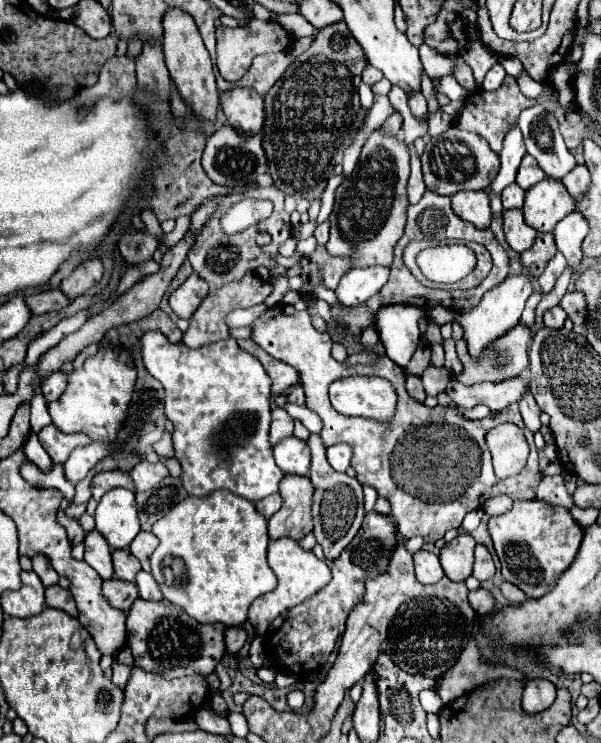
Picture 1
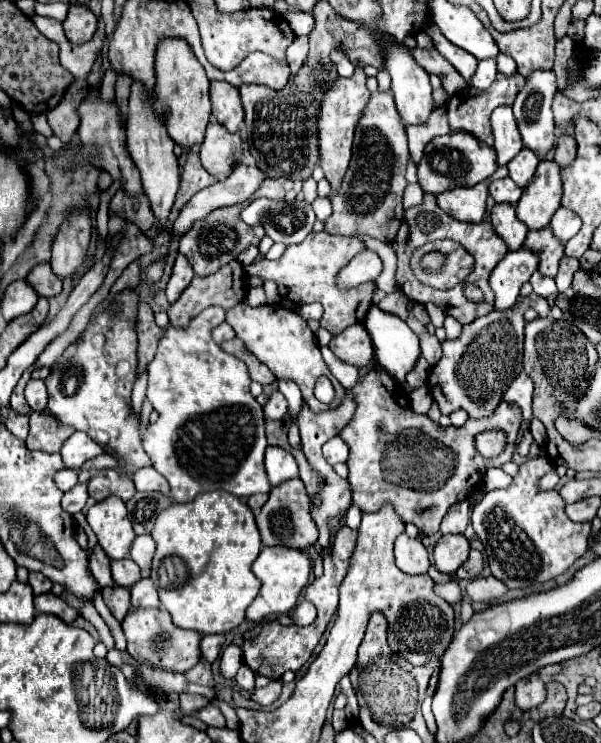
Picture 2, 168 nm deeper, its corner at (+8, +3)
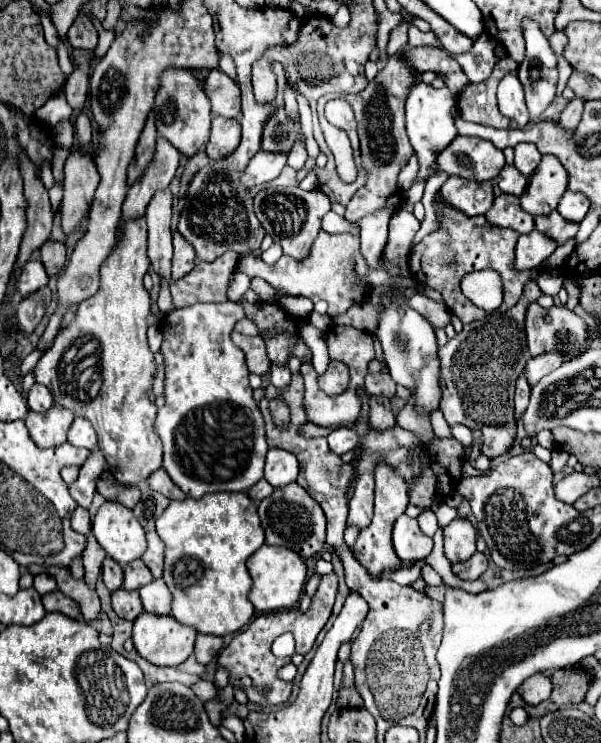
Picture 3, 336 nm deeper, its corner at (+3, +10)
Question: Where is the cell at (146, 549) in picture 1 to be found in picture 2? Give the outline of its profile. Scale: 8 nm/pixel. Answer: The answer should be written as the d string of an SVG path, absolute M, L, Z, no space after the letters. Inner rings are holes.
M140 535L134 539L130 549L130 559L142 569L142 577L150 577L150 565L156 551L156 543L150 535Z

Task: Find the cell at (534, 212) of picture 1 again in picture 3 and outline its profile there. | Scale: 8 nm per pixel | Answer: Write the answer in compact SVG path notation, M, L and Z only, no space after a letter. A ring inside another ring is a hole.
M545 154L529 178L525 194L521 196L521 208L527 210L531 216L547 216L557 210L557 204L567 190L567 172L563 170L561 162Z

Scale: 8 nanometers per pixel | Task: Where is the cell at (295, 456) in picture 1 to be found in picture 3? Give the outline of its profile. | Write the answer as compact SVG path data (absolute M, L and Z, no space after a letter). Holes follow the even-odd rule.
M271 448L267 452L267 460L265 460L265 480L273 486L285 486L289 482L295 482L299 474L299 462L297 458L281 448Z

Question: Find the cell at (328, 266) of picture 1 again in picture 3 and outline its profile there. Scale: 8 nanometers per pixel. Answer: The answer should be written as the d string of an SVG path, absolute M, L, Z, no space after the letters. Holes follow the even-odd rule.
M321 230L303 260L295 260L291 256L281 256L275 264L265 264L261 256L247 254L239 258L237 270L245 272L251 278L263 278L269 282L279 294L287 296L305 296L313 302L325 300L329 304L327 314L331 318L347 312L355 304L355 290L357 290L357 252L359 252L359 238L351 234L329 234Z

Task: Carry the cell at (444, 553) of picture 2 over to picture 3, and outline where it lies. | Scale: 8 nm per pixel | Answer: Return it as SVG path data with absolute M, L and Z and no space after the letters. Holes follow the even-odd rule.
M455 518L447 528L443 528L443 534L445 534L445 556L449 562L469 560L477 552L475 548L477 532L469 520Z

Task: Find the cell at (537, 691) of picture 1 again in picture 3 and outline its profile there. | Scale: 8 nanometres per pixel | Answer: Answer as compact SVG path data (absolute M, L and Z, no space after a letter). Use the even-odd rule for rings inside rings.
M535 674L519 686L519 694L527 704L537 706L539 702L543 702L551 696L551 680L543 674Z

